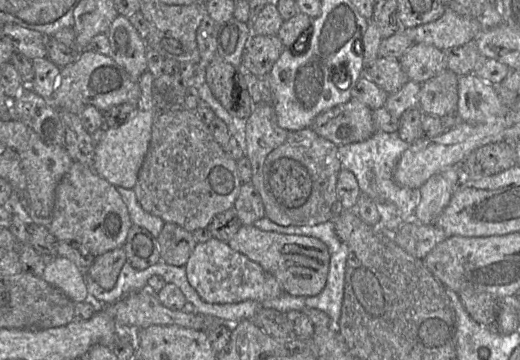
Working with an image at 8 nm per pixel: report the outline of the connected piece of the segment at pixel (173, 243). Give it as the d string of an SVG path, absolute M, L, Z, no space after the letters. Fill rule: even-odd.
M165 223L156 238L161 261L173 266L185 266L197 244L191 232L174 223Z

